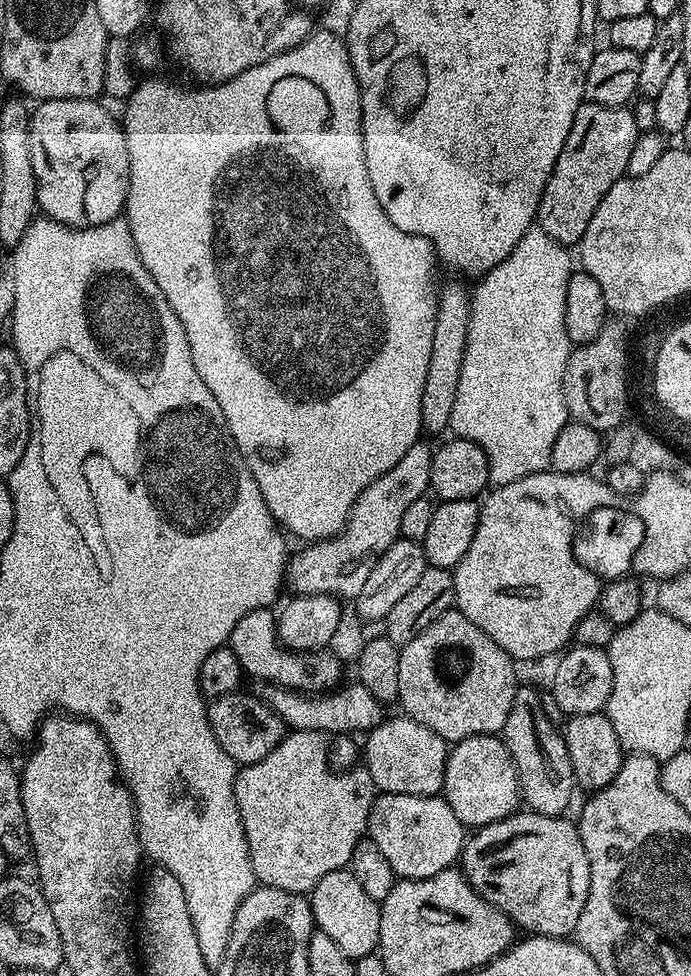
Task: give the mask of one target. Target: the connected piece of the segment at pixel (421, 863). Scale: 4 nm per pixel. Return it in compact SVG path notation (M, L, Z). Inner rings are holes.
M414 794L377 795L372 801L367 835L382 850L386 862L405 880L425 880L442 870L453 867L460 859L466 843L466 825L450 810L443 795Z

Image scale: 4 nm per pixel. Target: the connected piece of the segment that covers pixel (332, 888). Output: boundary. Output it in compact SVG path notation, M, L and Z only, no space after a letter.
M339 868L334 870L334 874L326 874L326 878L312 888L310 903L315 927L327 934L342 949L342 954L355 958L379 949L380 901L370 898L370 894L362 890L351 870Z

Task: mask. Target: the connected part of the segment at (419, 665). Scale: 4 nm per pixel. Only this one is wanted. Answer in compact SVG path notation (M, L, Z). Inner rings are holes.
M459 610L442 614L418 638L400 648L398 662L399 707L403 715L434 730L446 742L471 736L503 733L510 706L514 706L516 668L511 656L494 638L482 634Z

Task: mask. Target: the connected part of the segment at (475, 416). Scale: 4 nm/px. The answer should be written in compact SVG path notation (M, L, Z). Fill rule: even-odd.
M538 226L528 228L526 234L522 234L518 246L514 246L514 250L510 250L508 257L502 262L498 262L498 266L494 266L479 277L475 281L476 289L472 288L470 292L469 332L466 334L465 357L462 358L461 378L458 381L458 392L454 401L450 428L459 439L469 440L482 446L490 466L488 482L492 486L518 482L518 478L526 478L535 472L545 471L550 465L550 450L554 450L554 438L558 438L558 430L562 430L562 426L569 423L570 420L568 407L564 401L564 375L566 374L566 362L570 358L574 346L566 334L566 286L574 271L574 256L573 253L571 256L568 252L571 251L554 238L550 238L550 234L546 234L546 230L542 230Z

